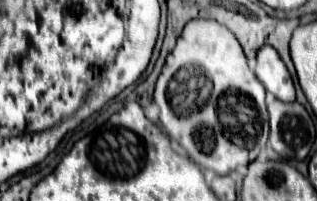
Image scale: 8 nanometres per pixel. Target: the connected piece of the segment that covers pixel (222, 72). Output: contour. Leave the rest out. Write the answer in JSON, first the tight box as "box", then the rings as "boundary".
{"box":[153,19,269,175],"boundary":[[[193,19],[185,25],[175,49],[167,55],[167,61],[155,85],[153,99],[161,109],[159,119],[163,131],[171,139],[175,139],[197,165],[219,175],[229,175],[239,165],[249,165],[267,143],[269,115],[265,107],[265,87],[249,69],[247,57],[235,35],[217,21]]]}

